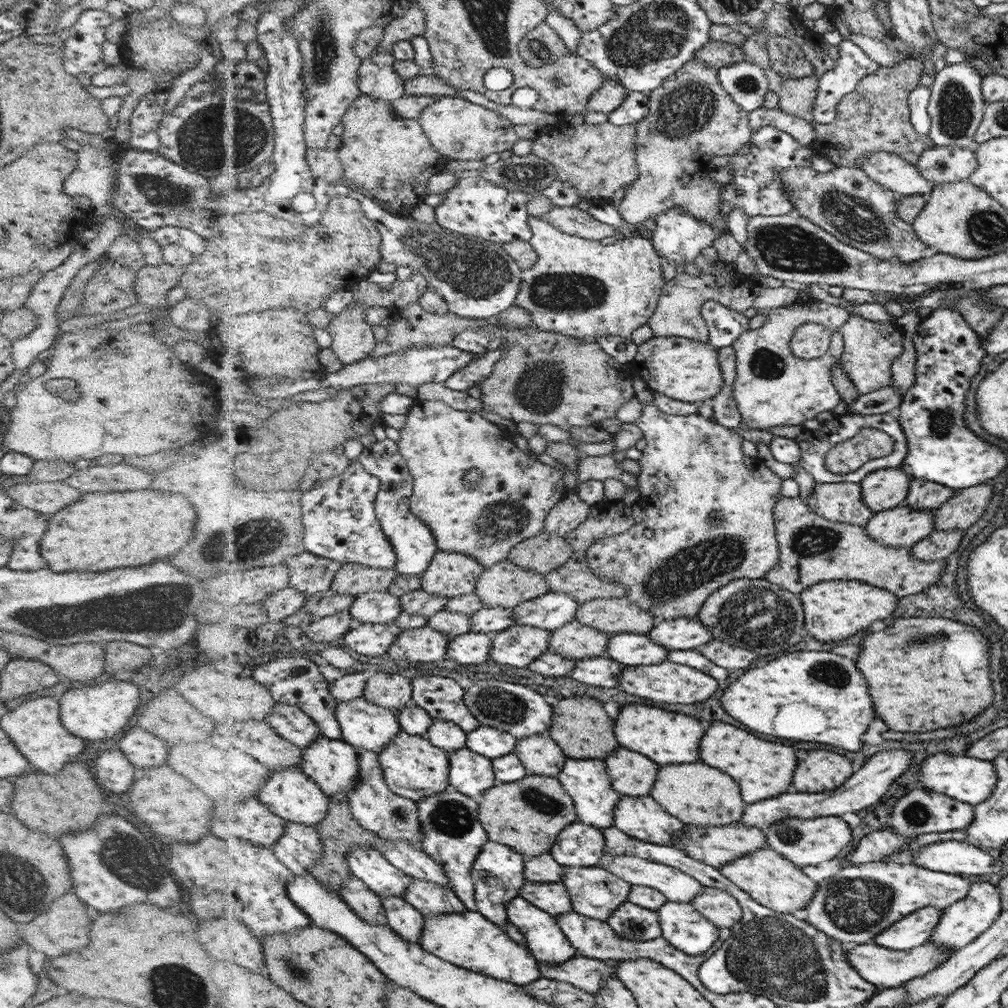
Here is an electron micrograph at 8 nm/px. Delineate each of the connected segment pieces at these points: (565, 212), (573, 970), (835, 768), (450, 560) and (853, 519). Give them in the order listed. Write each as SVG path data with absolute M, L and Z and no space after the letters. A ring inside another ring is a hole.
M553 207L544 216L554 228L580 238L600 241L606 236L620 233L615 226L596 220L588 211L575 207Z
M579 954L573 956L567 962L561 964L541 964L541 977L557 981L568 981L575 987L586 989L588 992L596 994L609 976L615 975L616 964L603 960L585 958Z
M810 750L806 760L800 762L800 772L796 772L796 790L798 792L832 791L843 786L854 774L850 760L828 752L828 750Z
M440 551L431 562L431 567L422 575L423 590L434 596L450 599L473 594L485 568L473 556Z
M814 483L812 492L804 500L809 509L826 520L842 522L864 527L875 513L864 504L860 483Z

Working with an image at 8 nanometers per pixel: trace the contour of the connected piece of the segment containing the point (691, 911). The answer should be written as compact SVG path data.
M668 901L656 912L663 937L690 956L704 954L719 941L719 927L690 903Z

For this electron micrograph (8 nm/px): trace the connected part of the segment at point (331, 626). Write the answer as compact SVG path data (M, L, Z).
M352 612L336 613L326 618L315 619L306 636L313 642L329 643L332 640L343 638L342 636L355 629L357 624Z

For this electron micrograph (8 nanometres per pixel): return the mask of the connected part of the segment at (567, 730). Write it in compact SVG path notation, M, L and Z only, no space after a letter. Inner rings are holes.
M583 694L560 700L553 706L553 724L548 734L556 742L568 758L576 760L600 759L605 760L611 752L618 748L614 738L614 720L606 714L606 710L596 702L596 699L582 698Z

